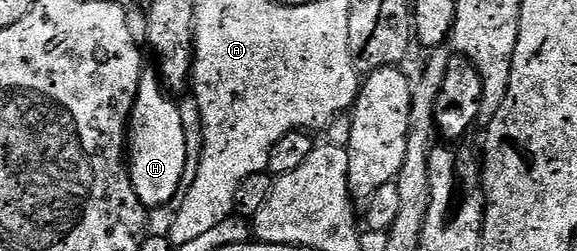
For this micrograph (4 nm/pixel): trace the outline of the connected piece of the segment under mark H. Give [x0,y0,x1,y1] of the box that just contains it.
[127,70,189,209]

